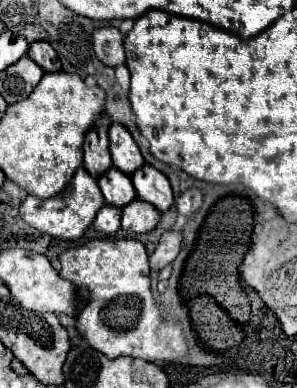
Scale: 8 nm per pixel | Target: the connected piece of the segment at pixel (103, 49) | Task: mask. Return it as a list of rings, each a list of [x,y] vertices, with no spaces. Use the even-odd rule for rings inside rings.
[[[101,27],[93,31],[93,51],[107,67],[117,67],[125,63],[123,35],[115,27]]]

